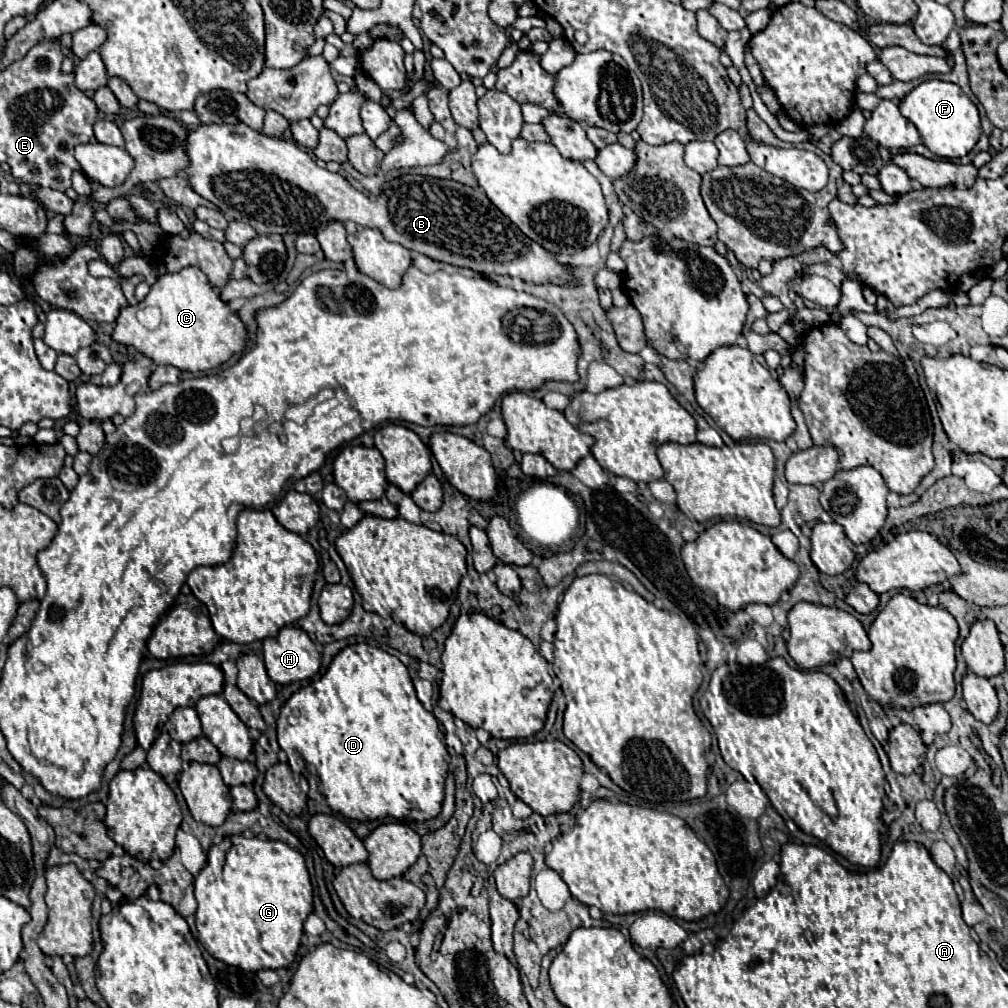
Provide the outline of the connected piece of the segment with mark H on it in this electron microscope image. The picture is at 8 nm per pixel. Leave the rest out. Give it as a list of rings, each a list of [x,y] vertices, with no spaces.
[[[284,626],[276,638],[263,640],[268,676],[278,684],[290,684],[314,676],[320,668],[320,652],[298,626]]]

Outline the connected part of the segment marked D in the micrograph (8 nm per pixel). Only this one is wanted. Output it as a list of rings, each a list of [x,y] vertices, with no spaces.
[[[368,644],[346,646],[344,650],[340,650],[334,656],[334,660],[328,666],[324,676],[320,676],[318,680],[312,680],[308,686],[294,692],[288,698],[288,702],[282,706],[282,712],[278,716],[278,744],[288,754],[288,764],[292,766],[292,770],[302,774],[308,780],[308,784],[310,784],[308,796],[312,800],[316,800],[316,802],[328,804],[332,810],[340,812],[346,818],[366,822],[366,820],[382,820],[386,816],[392,816],[392,818],[402,820],[402,822],[414,822],[414,820],[424,822],[424,820],[436,818],[440,814],[440,810],[442,810],[444,780],[446,780],[448,762],[450,762],[450,754],[448,754],[446,742],[444,742],[444,732],[442,732],[438,720],[434,718],[434,714],[428,712],[420,704],[420,700],[416,698],[416,690],[412,686],[412,678],[408,674],[408,668],[396,656],[392,656],[392,654],[388,654],[388,652],[380,650],[380,648],[374,648],[374,646],[368,646]]]

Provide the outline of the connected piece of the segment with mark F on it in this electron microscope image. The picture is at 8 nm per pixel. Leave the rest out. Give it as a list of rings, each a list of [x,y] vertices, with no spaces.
[[[926,80],[918,84],[902,102],[900,112],[914,122],[922,136],[922,144],[940,158],[966,156],[980,138],[980,116],[974,102],[962,92],[958,84],[944,80]]]

